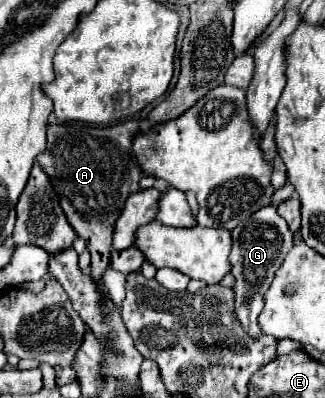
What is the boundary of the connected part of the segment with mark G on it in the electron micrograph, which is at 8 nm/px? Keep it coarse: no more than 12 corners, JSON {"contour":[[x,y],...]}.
{"contour":[[265,206],[233,228],[235,314],[259,338],[263,296],[293,234]]}

